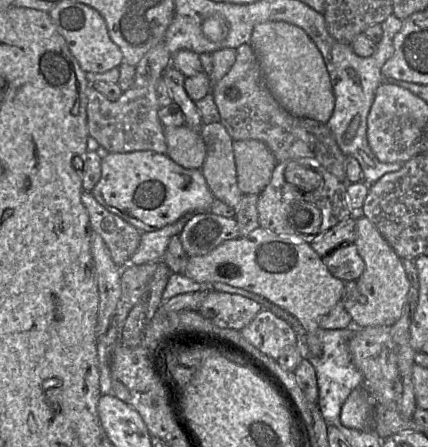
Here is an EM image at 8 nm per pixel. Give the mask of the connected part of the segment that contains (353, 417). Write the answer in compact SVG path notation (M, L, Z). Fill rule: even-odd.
M360 385L355 388L344 402L341 423L352 429L370 430L373 425L374 401L372 395Z

